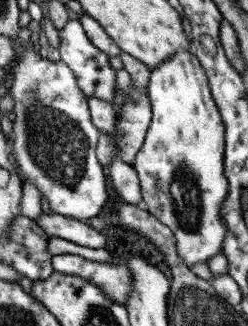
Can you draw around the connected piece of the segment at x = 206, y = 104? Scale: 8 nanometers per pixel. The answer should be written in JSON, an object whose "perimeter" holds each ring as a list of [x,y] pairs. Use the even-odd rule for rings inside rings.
{"perimeter":[[[179,50],[150,70],[146,94],[152,111],[151,119],[130,166],[139,183],[142,208],[173,233],[177,253],[188,268],[194,263],[206,263],[213,254],[221,252],[227,232],[220,212],[228,193],[222,161],[225,128],[213,101],[205,70],[196,56],[193,50]]]}

